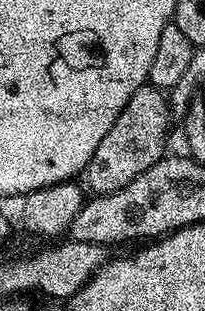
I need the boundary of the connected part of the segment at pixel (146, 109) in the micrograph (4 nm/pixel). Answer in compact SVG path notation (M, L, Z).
M144 84L129 96L129 104L121 108L121 116L113 120L113 128L105 132L105 140L97 144L93 160L85 171L85 186L92 195L112 194L117 188L125 188L129 180L137 180L141 172L153 168L168 153L167 133L173 126L168 95L156 86Z

